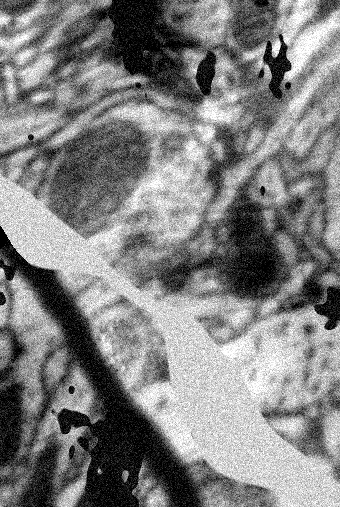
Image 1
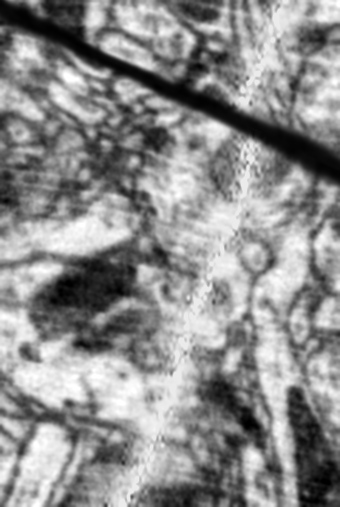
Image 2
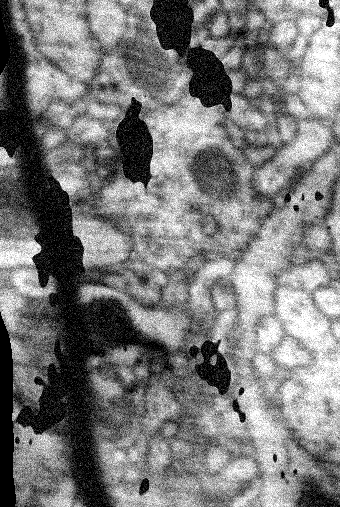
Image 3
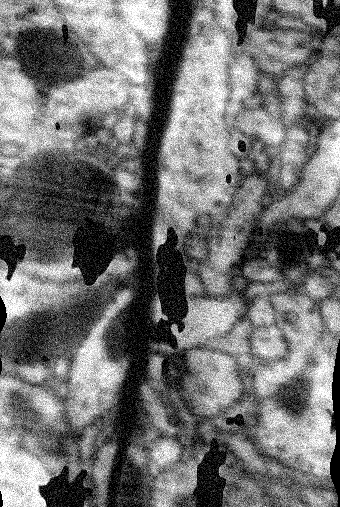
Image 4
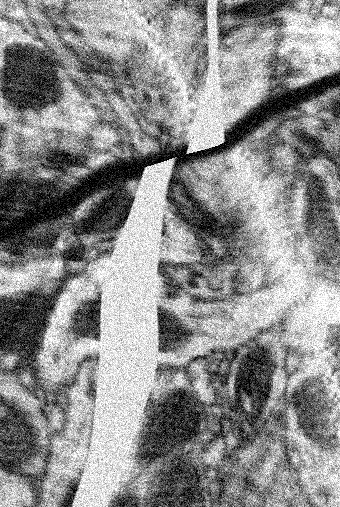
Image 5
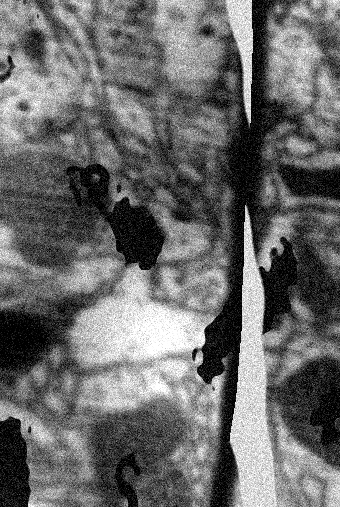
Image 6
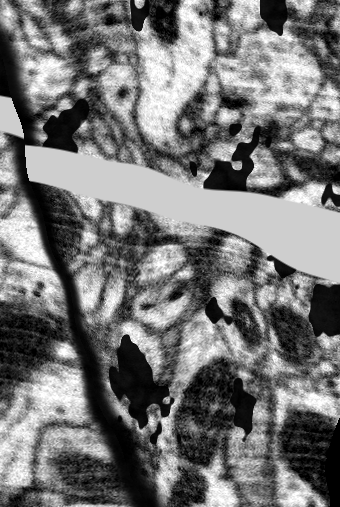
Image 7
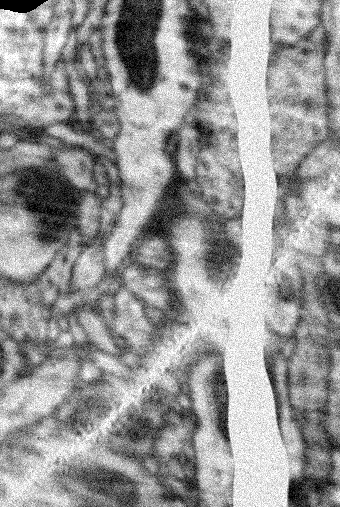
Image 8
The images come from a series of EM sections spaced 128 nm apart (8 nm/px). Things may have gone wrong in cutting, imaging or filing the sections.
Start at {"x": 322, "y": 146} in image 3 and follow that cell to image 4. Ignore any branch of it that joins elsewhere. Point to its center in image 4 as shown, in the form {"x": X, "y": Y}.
{"x": 229, "y": 249}

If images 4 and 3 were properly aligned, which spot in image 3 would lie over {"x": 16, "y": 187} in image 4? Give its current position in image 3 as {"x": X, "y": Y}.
{"x": 9, "y": 179}

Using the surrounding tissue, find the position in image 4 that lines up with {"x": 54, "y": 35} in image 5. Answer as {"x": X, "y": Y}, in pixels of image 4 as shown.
{"x": 80, "y": 16}

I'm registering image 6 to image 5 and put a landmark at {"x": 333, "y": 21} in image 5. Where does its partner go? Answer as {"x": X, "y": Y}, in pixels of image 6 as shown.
{"x": 295, "y": 21}

